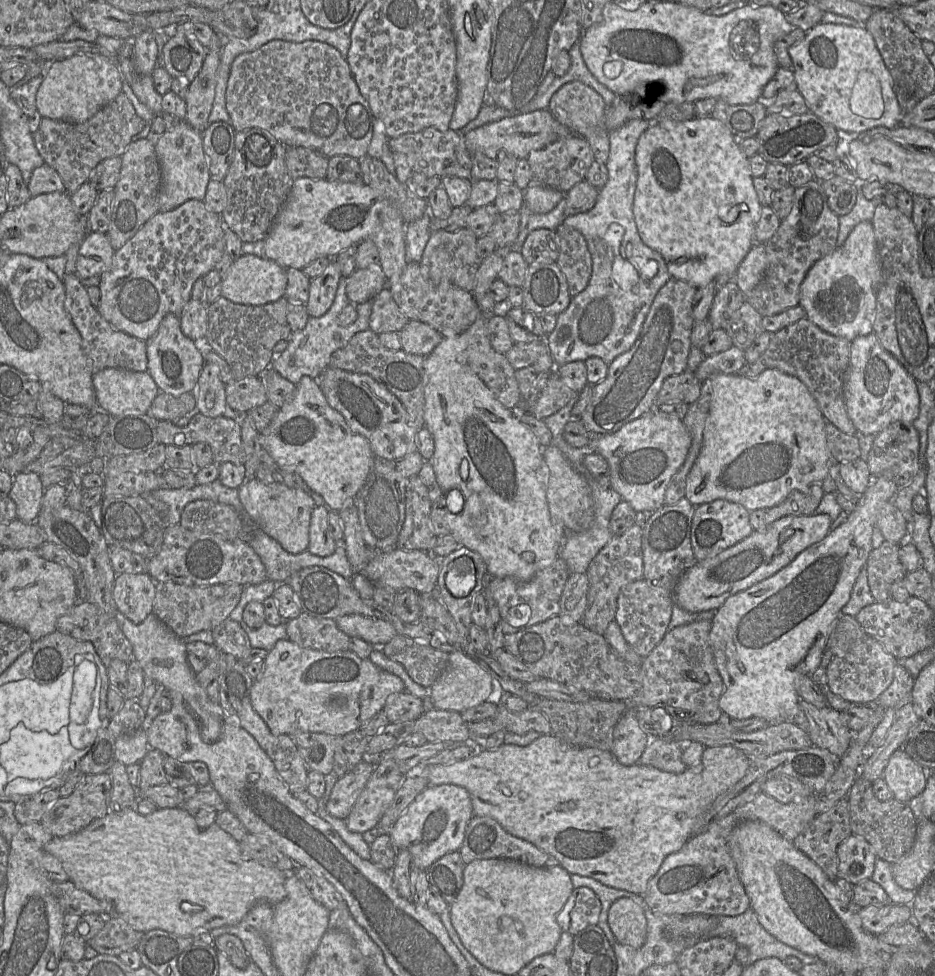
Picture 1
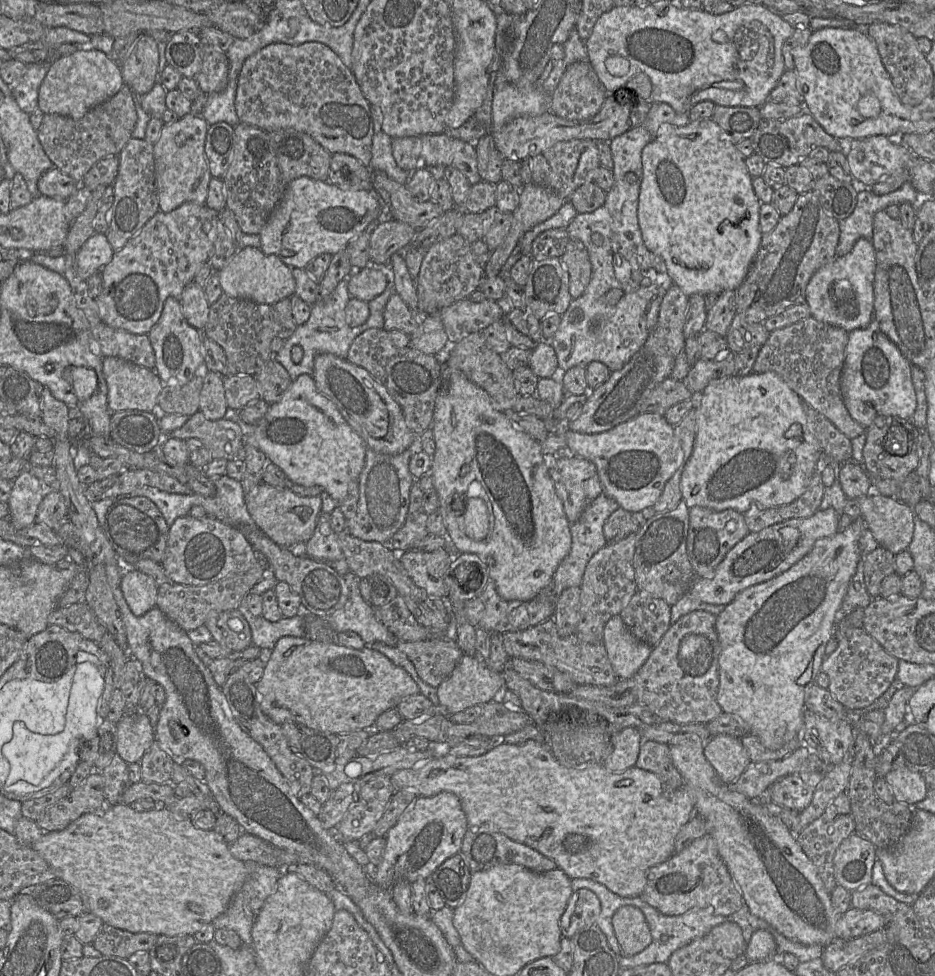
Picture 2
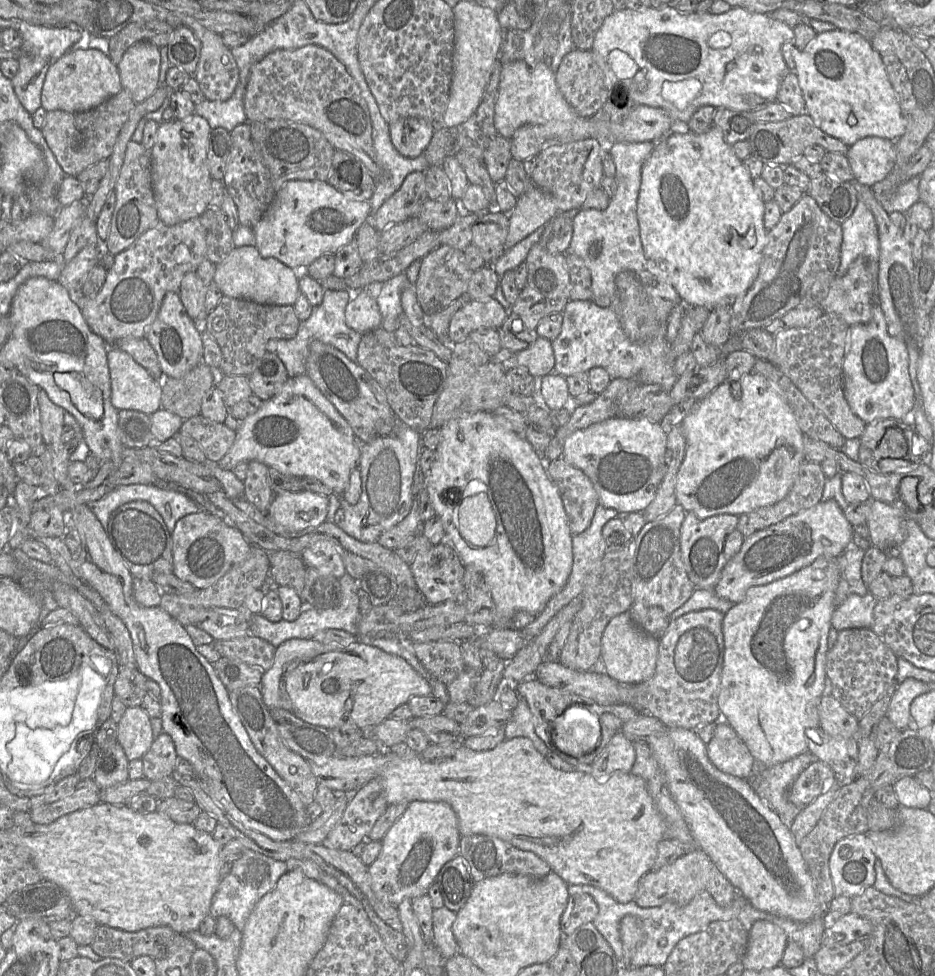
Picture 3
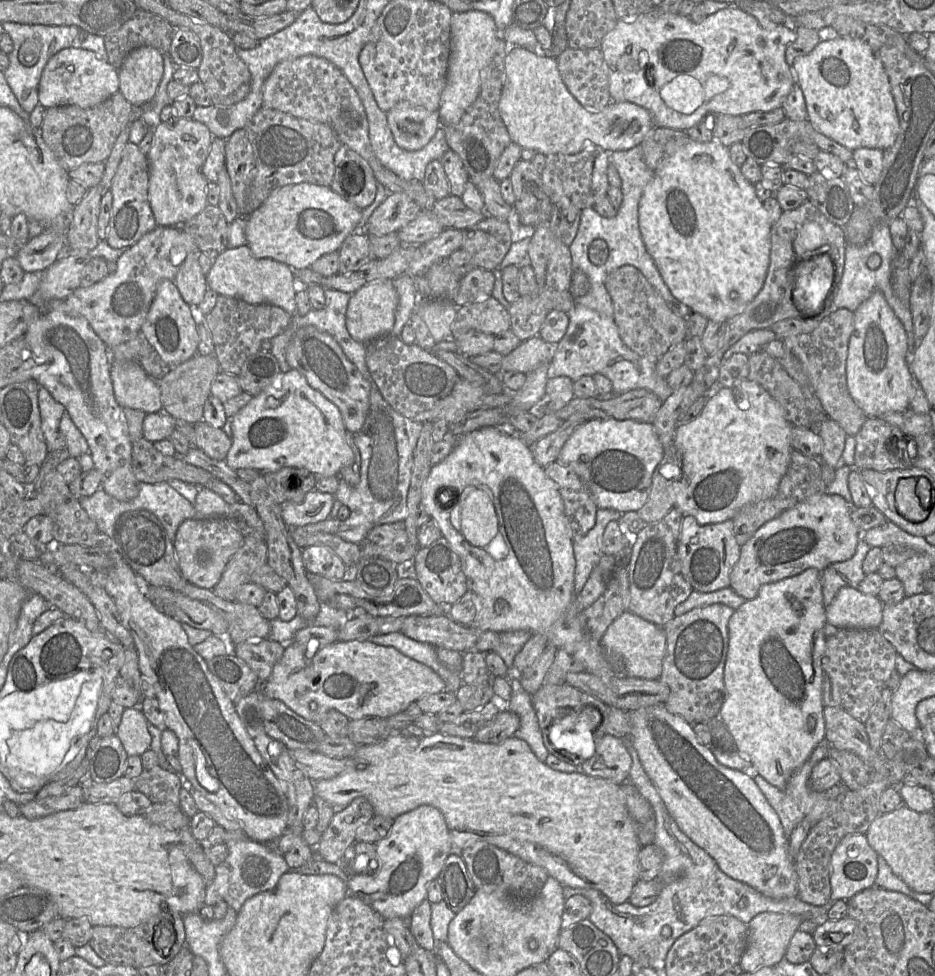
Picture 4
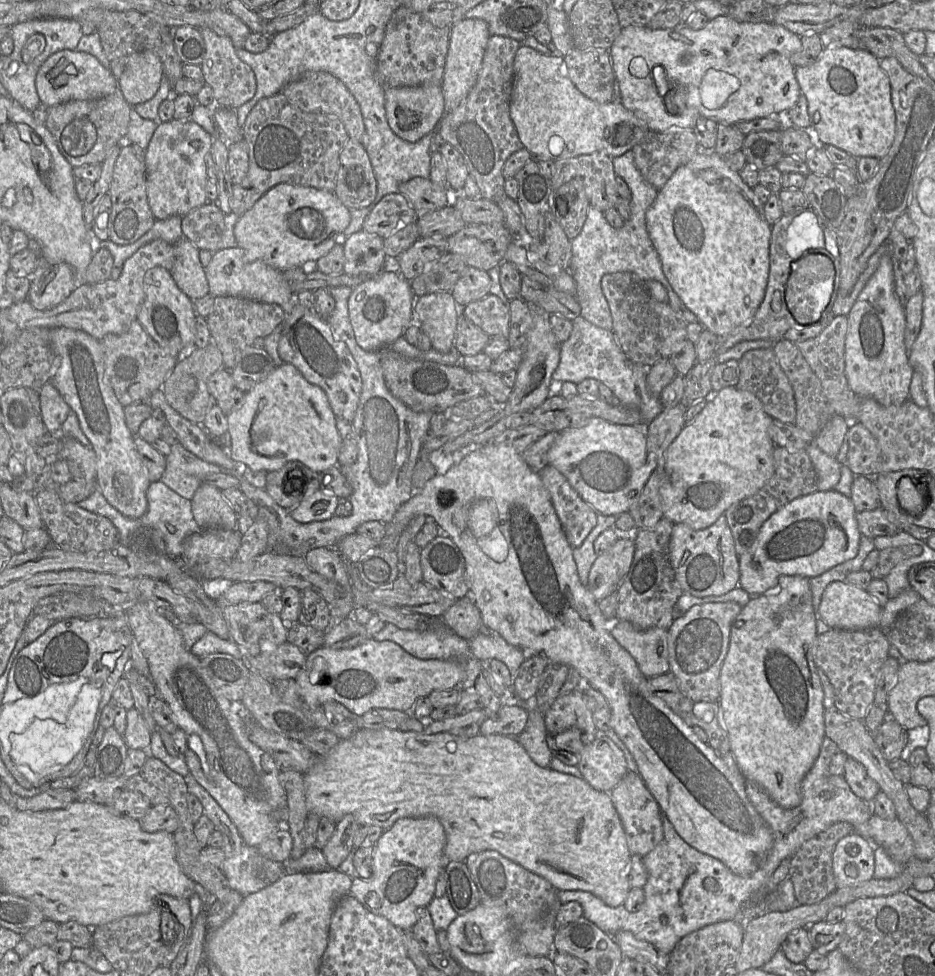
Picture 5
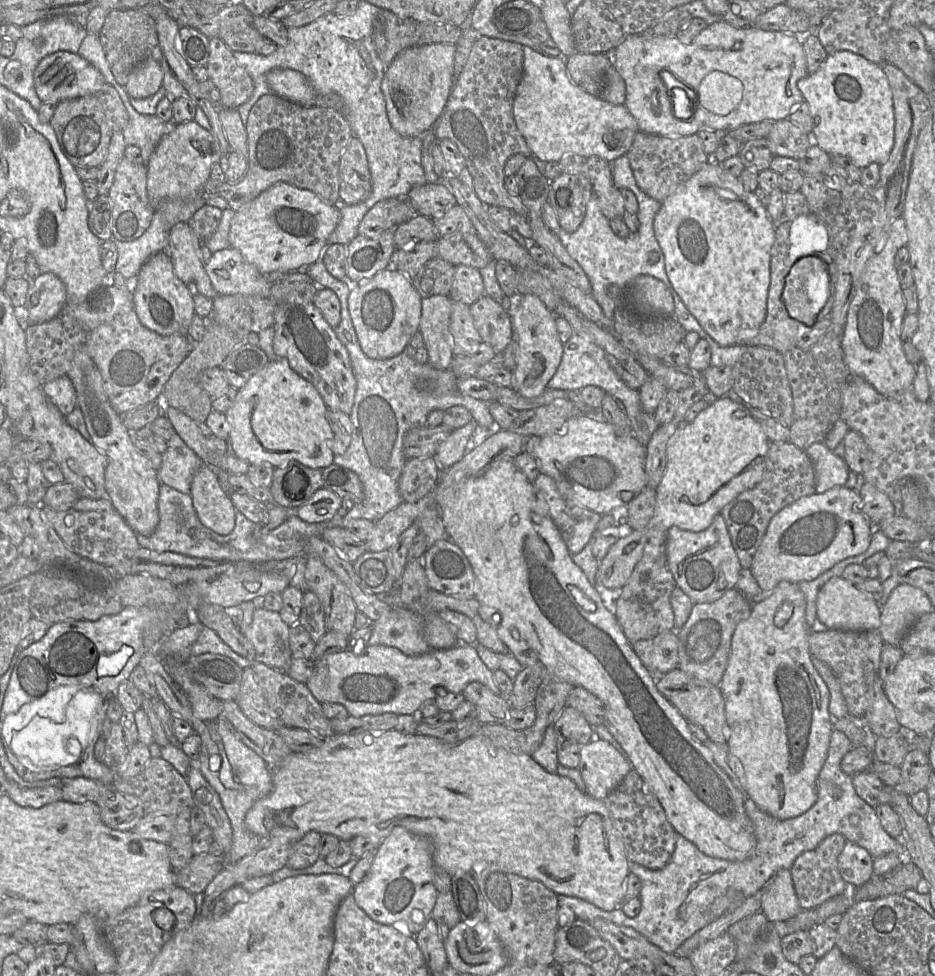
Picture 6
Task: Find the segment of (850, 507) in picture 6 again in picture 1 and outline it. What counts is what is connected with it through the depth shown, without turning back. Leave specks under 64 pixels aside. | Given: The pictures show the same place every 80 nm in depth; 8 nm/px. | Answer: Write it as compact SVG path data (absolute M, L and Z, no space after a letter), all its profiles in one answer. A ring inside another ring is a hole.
M827 514L786 516L764 530L753 531L747 538L718 555L696 562L680 577L674 591L674 603L691 612L718 610L726 600L774 575L790 564L801 552L824 539L831 531Z

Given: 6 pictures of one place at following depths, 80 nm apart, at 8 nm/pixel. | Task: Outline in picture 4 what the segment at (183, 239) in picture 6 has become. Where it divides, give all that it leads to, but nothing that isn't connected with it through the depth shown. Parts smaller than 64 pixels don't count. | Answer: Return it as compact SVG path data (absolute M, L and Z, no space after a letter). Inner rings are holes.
M200 251L190 253L174 279L183 300L190 305L191 311L195 309L196 312L208 289L206 275L198 261L199 255Z

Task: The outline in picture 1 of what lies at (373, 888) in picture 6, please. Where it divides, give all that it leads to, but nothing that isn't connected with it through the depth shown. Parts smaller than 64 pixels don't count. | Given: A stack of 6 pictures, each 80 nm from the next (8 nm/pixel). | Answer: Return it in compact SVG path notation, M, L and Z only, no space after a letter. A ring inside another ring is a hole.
M442 784L438 786L432 786L425 788L416 798L415 800L408 806L407 810L399 817L395 825L391 828L389 834L391 838L391 842L396 849L396 855L398 854L399 849L407 849L411 853L411 861L414 866L426 870L433 862L435 862L437 859L441 858L447 853L459 851L459 849L462 846L464 835L466 831L466 827L470 821L470 819L473 817L473 806L472 801L469 792L458 785L454 784Z

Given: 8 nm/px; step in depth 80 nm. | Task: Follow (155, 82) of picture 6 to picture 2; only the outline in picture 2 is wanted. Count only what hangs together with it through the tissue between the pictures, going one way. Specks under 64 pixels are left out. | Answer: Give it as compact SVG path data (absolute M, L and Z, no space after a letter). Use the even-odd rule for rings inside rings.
M142 34L129 49L121 65L123 82L133 93L147 94L156 82L158 66L157 42L151 36Z

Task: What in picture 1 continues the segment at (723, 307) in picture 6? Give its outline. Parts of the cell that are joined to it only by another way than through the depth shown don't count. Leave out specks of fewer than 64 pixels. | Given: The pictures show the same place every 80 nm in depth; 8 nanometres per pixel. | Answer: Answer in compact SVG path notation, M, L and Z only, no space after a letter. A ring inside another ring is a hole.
M710 117L694 118L687 121L670 119L656 120L640 136L635 149L637 183L634 195L633 213L641 240L664 258L671 277L686 281L695 287L703 287L712 282L720 274L736 274L739 265L752 248L756 225L761 216L762 205L758 200L749 159L736 144L729 129L719 120Z

